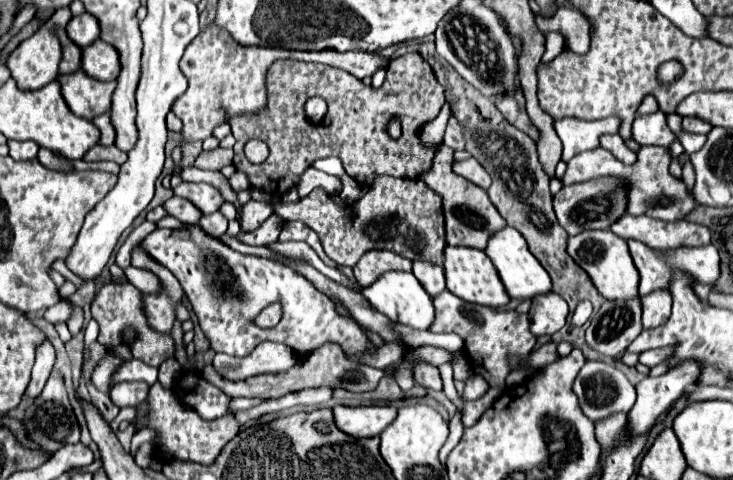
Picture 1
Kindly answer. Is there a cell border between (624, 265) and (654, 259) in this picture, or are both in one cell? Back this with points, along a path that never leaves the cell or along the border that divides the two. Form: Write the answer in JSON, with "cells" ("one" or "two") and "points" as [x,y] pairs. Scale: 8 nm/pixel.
{"cells":"two","points":[[627,241],[630,254],[632,255],[632,260],[634,260],[634,264],[636,265],[636,268],[638,268],[638,272],[640,273],[640,297]]}

